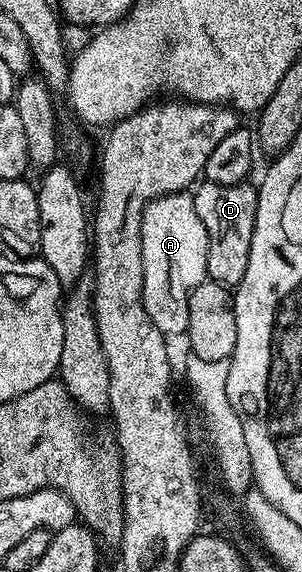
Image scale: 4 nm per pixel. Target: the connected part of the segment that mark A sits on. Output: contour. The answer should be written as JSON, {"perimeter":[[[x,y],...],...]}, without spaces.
{"perimeter":[[[190,193],[162,194],[148,204],[141,220],[143,303],[149,320],[164,336],[186,335],[189,296],[207,277],[207,233]]]}

